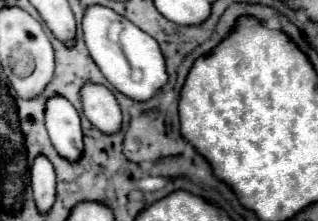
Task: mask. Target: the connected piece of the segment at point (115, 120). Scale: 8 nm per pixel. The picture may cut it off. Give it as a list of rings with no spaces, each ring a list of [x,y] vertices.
[[[85,84],[81,90],[83,112],[87,120],[107,136],[121,130],[121,108],[111,90],[101,84]]]

